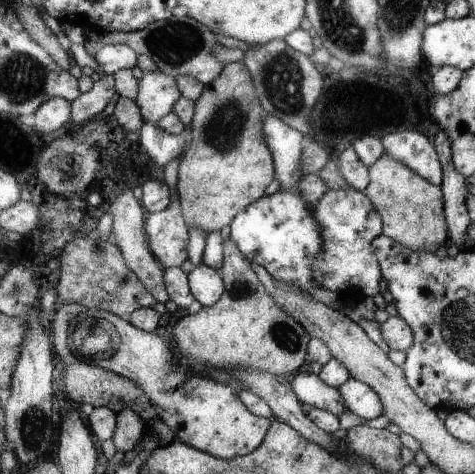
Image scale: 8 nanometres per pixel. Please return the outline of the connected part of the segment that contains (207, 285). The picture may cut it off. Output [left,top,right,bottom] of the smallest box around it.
[187,263,224,307]

